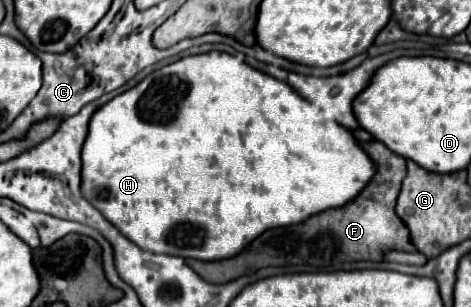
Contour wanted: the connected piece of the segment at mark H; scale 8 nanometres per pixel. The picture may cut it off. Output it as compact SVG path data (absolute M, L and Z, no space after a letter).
M207 52L207 54L195 54L195 56L185 56L173 64L167 64L155 72L151 72L143 82L139 82L137 86L133 86L131 90L127 92L121 92L117 94L113 100L109 100L105 106L101 106L93 116L91 116L91 122L89 122L89 132L87 132L87 138L85 138L85 144L83 144L83 150L81 150L81 162L83 162L83 168L81 168L81 194L89 200L91 206L95 206L125 238L129 238L131 242L135 242L139 248L143 250L149 250L149 252L155 252L155 254L171 254L171 256L181 256L181 258L197 258L197 260L223 260L223 258L231 258L235 254L239 254L253 238L257 238L259 234L263 234L265 230L269 228L279 228L279 226L287 226L287 224L299 224L303 222L305 218L309 218L311 214L317 214L317 212L323 212L327 208L337 208L337 206L343 206L347 204L349 200L353 200L363 188L365 184L371 180L371 176L375 174L375 164L371 162L371 158L367 154L363 154L363 148L357 144L357 140L353 138L351 130L339 126L337 122L329 122L321 116L321 112L317 108L313 108L305 98L301 98L287 82L283 80L277 80L269 74L263 74L259 70L255 70L253 66L249 66L247 62L227 54L227 52Z

